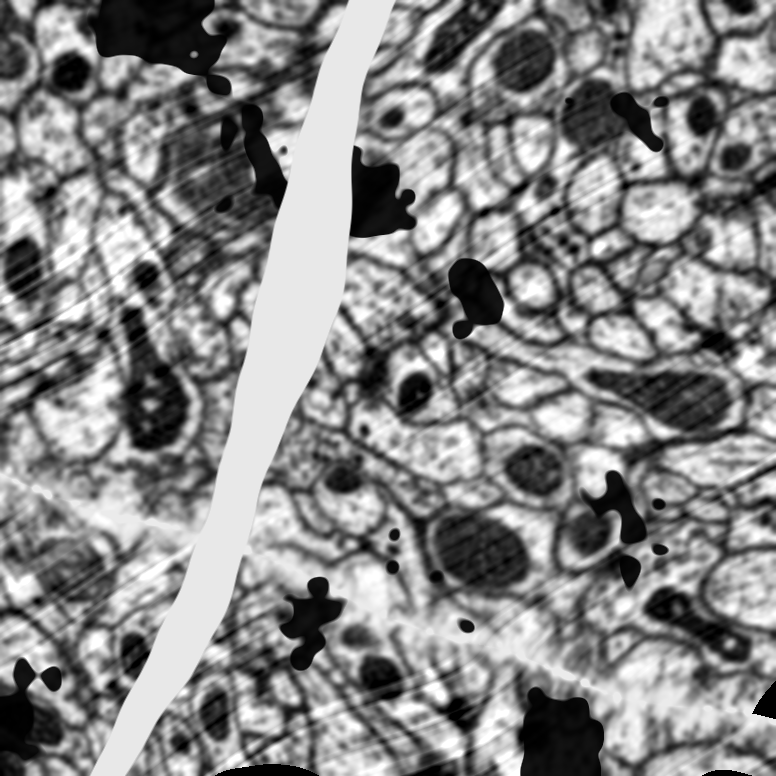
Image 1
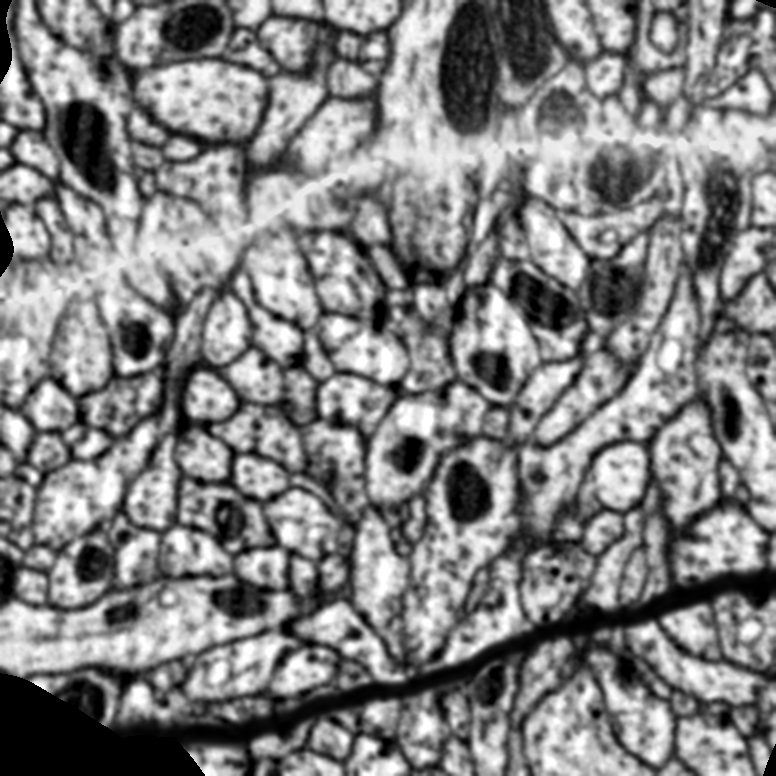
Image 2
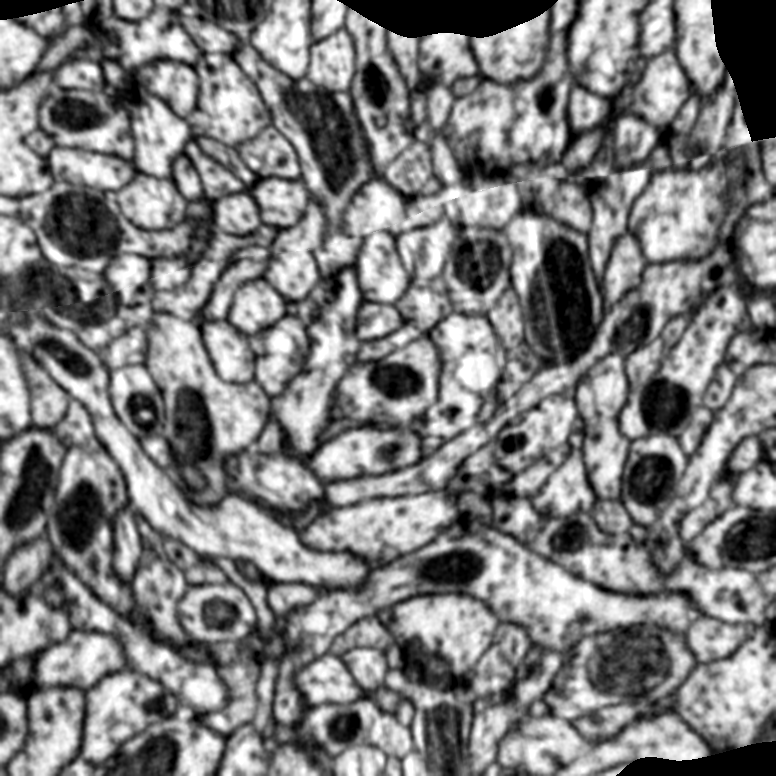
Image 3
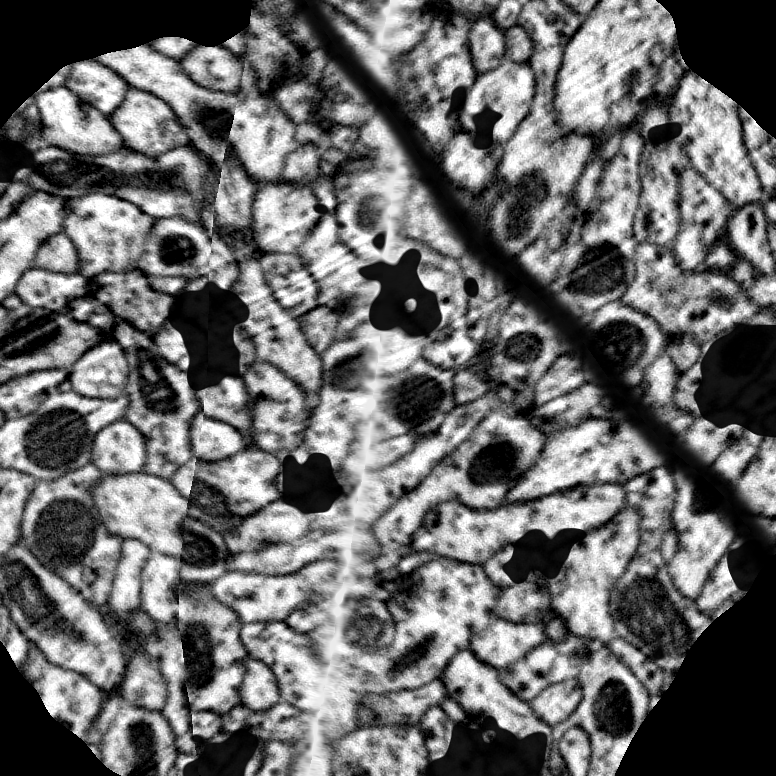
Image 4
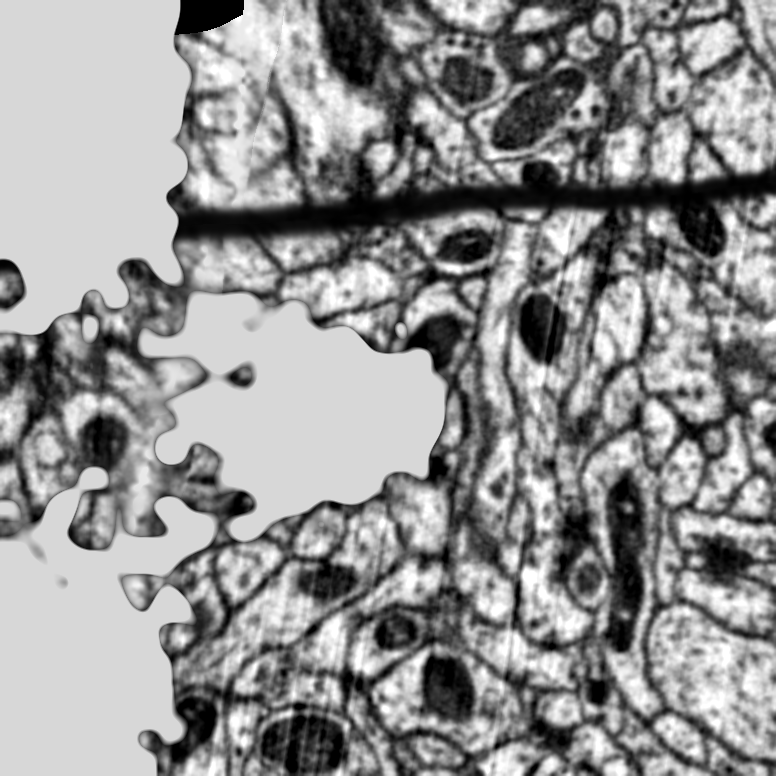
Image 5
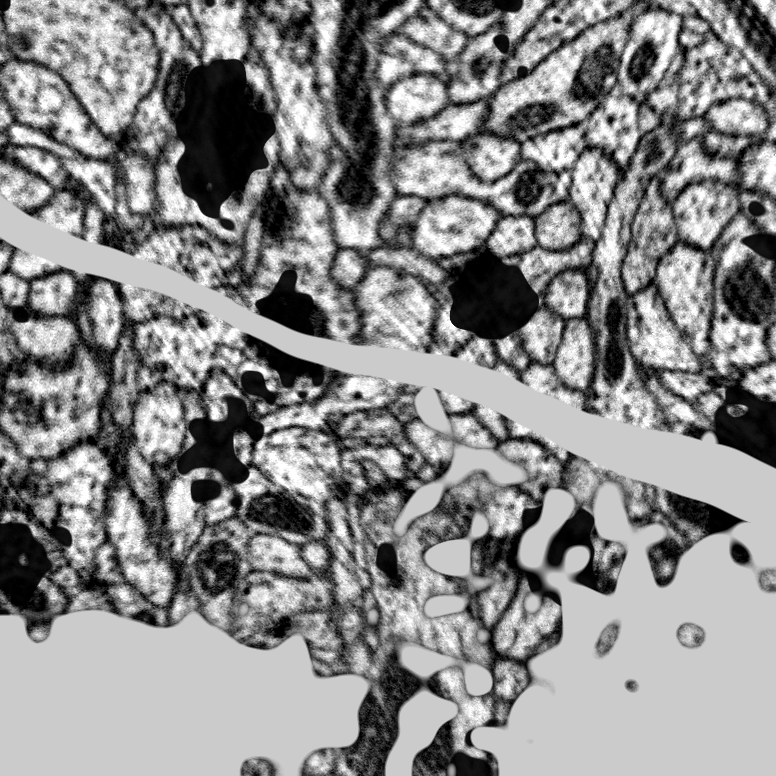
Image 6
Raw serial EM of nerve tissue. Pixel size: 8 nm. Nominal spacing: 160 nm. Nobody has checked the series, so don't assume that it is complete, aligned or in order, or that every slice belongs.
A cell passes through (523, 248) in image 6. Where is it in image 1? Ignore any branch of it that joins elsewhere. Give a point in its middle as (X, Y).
(533, 285)

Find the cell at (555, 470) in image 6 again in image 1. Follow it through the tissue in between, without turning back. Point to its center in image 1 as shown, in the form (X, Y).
(530, 469)

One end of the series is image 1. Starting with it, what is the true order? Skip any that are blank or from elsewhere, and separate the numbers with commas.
1, 3, 4, 5, 2, 6

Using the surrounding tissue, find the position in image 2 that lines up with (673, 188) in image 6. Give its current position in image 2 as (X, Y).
(79, 441)

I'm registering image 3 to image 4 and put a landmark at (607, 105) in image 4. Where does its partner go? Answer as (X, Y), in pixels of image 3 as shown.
(734, 281)

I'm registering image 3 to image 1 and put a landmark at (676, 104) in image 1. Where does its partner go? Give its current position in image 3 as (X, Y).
(55, 140)

